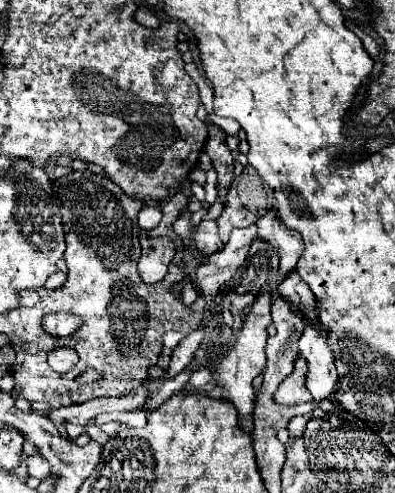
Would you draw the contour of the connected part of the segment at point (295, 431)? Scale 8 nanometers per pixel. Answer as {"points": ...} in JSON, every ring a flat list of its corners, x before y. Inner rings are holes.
{"points":[[313,414,298,415,293,417,287,427,290,433,289,442,292,442,292,439,301,436,304,433,307,422,313,418]]}

